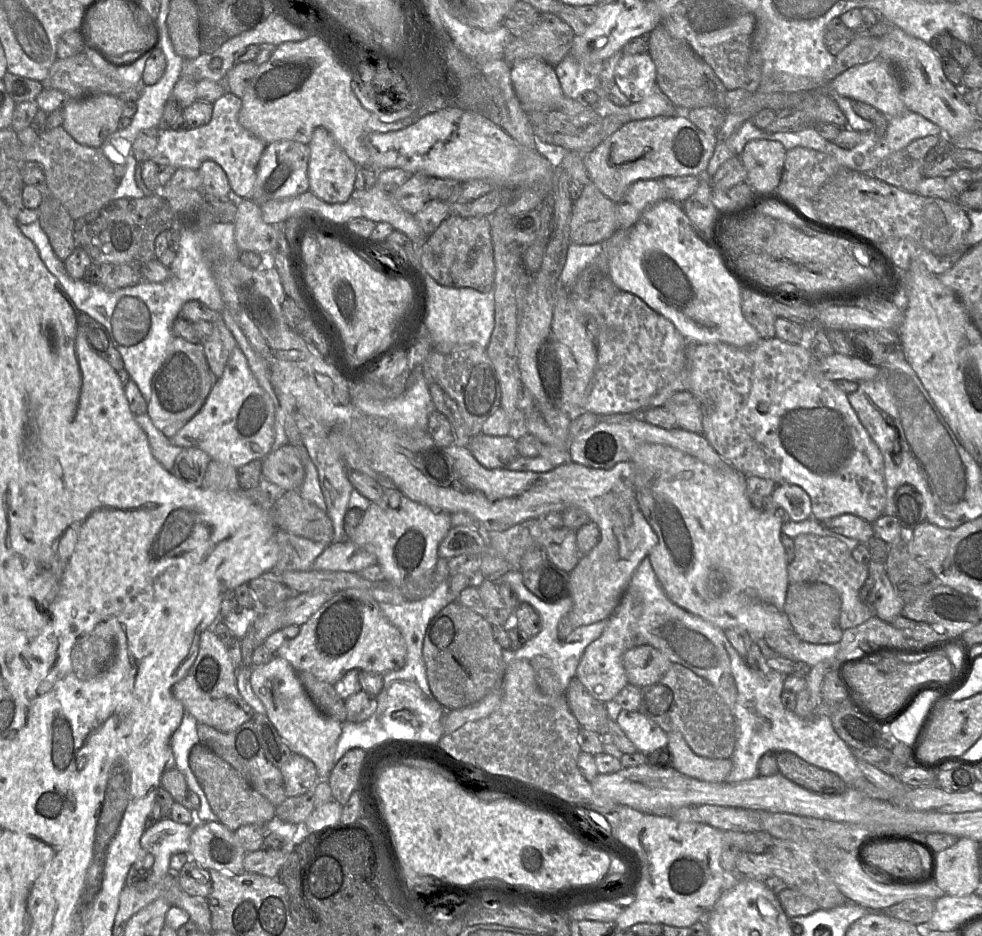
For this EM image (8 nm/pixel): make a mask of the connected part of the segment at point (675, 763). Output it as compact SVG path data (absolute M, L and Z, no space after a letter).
M670 731L667 734L671 766L676 770L707 782L724 782L726 780L733 766L730 758L711 759L699 756L694 753L679 731Z

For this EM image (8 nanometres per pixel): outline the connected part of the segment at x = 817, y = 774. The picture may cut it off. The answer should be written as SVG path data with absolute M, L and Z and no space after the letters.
M790 751L777 754L779 772L794 783L819 794L838 795L847 789L847 784L834 772L812 765Z

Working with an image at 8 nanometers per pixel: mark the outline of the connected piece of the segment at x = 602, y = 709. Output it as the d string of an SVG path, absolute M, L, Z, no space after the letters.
M575 676L565 691L570 711L583 729L605 734L609 726L609 714L605 703L593 698Z

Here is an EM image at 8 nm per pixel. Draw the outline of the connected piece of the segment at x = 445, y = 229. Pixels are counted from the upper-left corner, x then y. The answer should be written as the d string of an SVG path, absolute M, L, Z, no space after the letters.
M449 215L427 237L422 247L421 266L438 284L452 288L472 288L481 292L494 287L494 255L489 217Z

